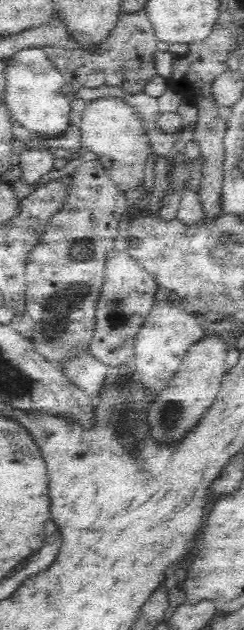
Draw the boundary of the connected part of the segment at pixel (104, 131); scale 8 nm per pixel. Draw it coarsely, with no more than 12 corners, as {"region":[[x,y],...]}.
{"region":[[122,97],[87,102],[79,130],[118,192],[143,185],[150,143]]}

